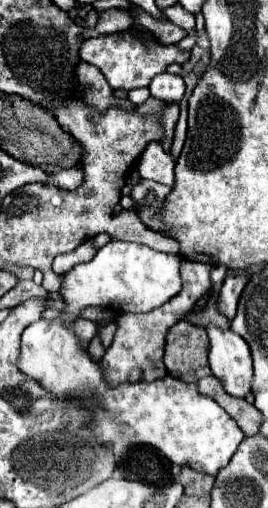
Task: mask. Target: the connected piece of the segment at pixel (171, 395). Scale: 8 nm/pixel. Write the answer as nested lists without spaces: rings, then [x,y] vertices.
[[[45,319],[31,323],[21,335],[17,367],[57,397],[79,397],[95,415],[93,431],[103,443],[113,445],[117,461],[123,459],[129,445],[137,443],[153,445],[171,463],[187,465],[213,477],[231,461],[245,435],[213,399],[197,393],[195,383],[187,385],[167,375],[161,381],[119,385],[111,389],[103,383],[101,367],[85,349],[81,349],[73,331],[65,325],[67,323],[63,321],[49,323]]]

